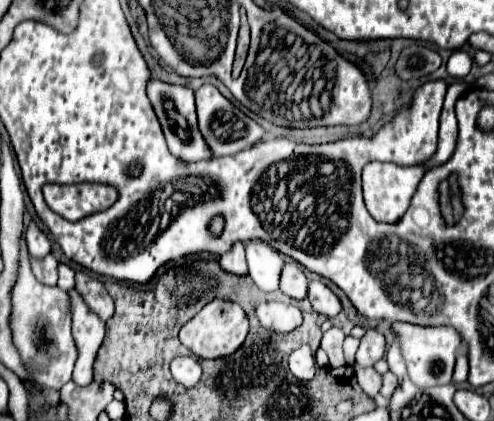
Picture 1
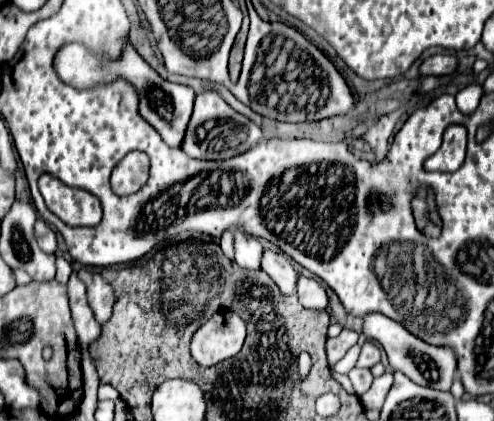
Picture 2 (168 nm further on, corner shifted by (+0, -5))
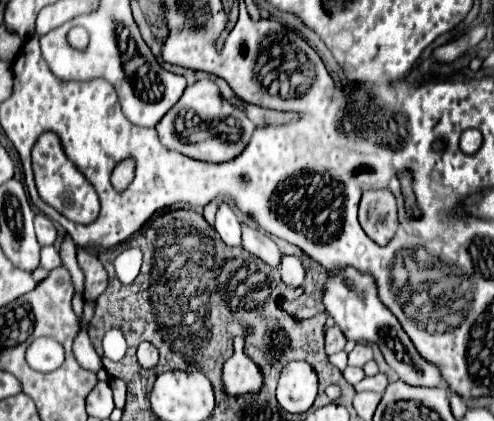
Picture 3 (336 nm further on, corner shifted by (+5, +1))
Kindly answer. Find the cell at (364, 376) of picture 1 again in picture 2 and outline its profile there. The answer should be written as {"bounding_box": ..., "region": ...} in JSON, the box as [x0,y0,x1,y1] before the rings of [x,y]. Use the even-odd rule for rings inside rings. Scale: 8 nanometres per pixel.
{"bounding_box":[349,368,373,396],"region":[[[353,368],[349,372],[349,378],[351,378],[351,384],[353,384],[353,388],[357,390],[359,396],[365,394],[369,390],[371,382],[373,382],[373,374],[369,370],[363,370],[363,368]]]}

